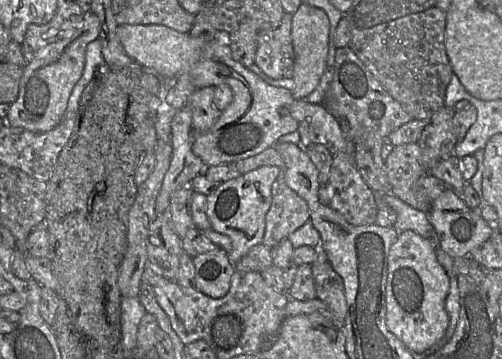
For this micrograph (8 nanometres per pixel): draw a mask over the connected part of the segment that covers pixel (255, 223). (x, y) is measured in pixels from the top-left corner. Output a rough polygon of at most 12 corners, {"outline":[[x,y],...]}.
{"outline":[[264,165],[207,195],[211,227],[236,265],[263,242],[272,184]]}

